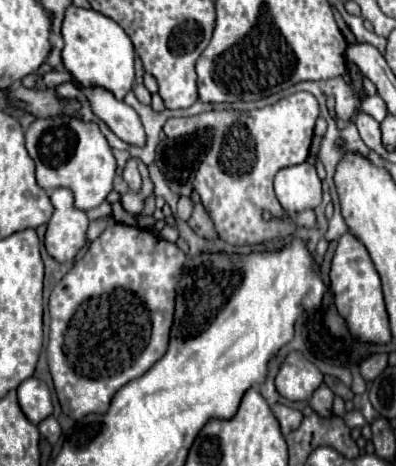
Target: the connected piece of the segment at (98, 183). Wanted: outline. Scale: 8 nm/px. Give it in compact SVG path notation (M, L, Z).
M53 117L37 119L25 133L25 143L31 159L37 165L37 183L51 193L57 187L73 191L73 203L81 211L99 207L113 191L115 157L105 137L95 123L87 123L81 117Z

